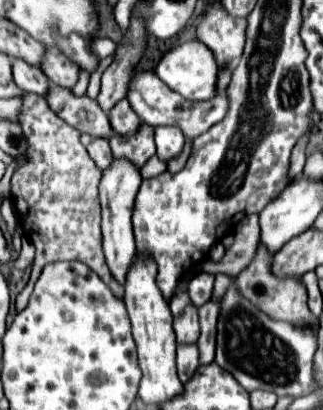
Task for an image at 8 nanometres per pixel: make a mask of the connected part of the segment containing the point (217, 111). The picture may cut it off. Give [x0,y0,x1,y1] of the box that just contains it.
[126,69,228,139]

